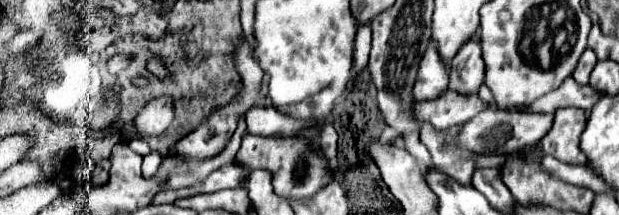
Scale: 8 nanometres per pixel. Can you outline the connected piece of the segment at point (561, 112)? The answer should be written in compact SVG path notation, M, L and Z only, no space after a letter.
M565 107L557 109L553 115L553 125L547 135L541 139L541 149L545 155L553 155L555 159L571 165L583 165L583 153L579 151L579 135L587 123L587 115L583 109Z

